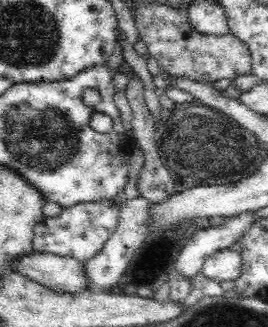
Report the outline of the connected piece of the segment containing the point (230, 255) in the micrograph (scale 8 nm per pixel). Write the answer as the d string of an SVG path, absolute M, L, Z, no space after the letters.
M222 249L204 259L201 274L208 280L226 282L241 276L241 253L232 249Z

